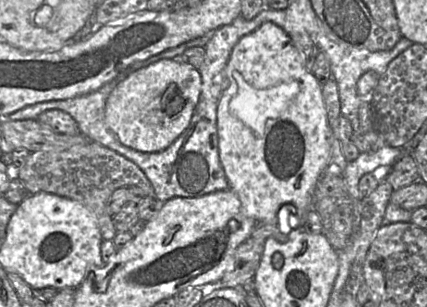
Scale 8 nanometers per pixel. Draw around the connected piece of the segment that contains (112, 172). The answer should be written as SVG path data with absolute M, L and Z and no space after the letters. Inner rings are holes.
M94 141L69 148L44 148L32 152L17 172L17 178L29 194L45 192L82 203L94 215L103 240L113 240L117 234L113 216L107 211L108 199L116 189L136 186L143 190L145 197L155 196L151 182L134 162Z

